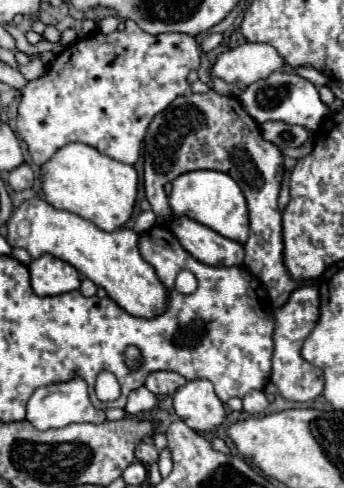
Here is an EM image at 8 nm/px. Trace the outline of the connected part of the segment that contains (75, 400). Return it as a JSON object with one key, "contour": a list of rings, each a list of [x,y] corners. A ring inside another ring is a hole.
{"contour":[[[76,378],[70,382],[60,382],[60,384],[50,384],[50,386],[38,388],[28,400],[26,420],[38,430],[48,430],[48,428],[62,428],[72,422],[104,422],[106,416],[102,410],[92,406],[92,402],[88,398],[86,382]]]}

